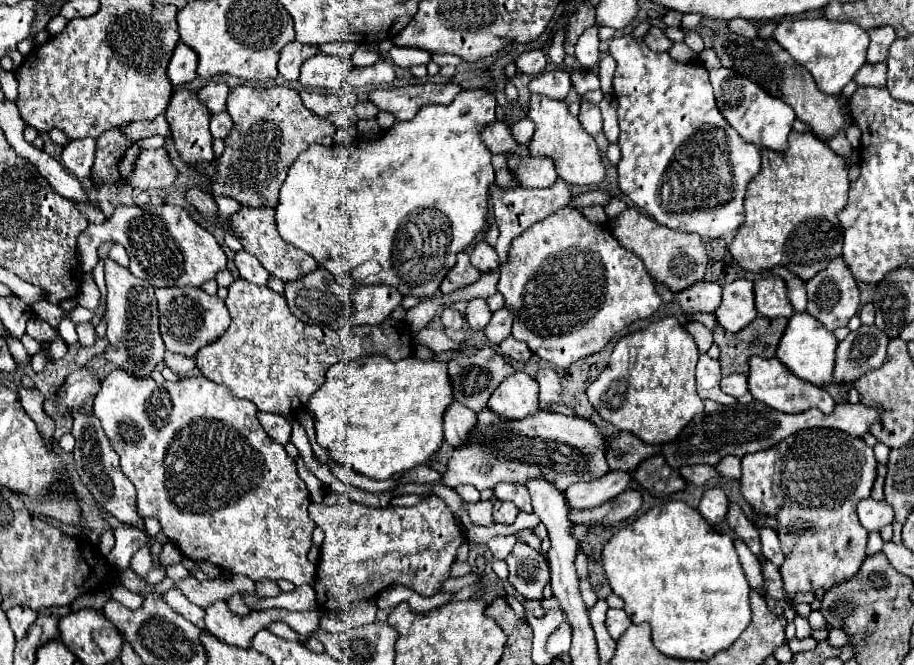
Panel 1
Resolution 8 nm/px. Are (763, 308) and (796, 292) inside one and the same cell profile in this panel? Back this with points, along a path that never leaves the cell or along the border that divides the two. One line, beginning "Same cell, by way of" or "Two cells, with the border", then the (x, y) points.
Two cells, with the border (768, 274), (784, 278), (784, 281), (786, 281), (787, 285), (788, 297), (792, 302), (795, 312)

